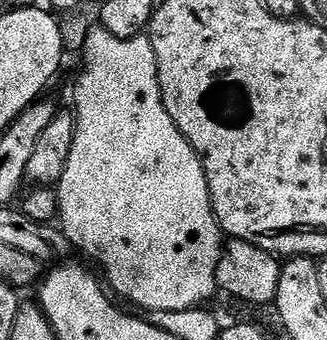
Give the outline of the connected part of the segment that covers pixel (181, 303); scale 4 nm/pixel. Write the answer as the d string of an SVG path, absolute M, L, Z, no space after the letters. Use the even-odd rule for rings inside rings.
M94 26L87 32L83 40L83 73L79 76L79 85L75 88L75 133L73 134L73 150L69 154L69 162L65 166L65 174L59 179L57 195L59 197L58 223L61 231L69 238L69 242L80 253L84 252L91 260L96 260L107 275L106 283L111 283L110 291L120 301L128 300L139 308L144 308L147 314L155 311L185 311L206 305L211 295L216 295L217 285L215 271L217 262L223 254L225 236L213 214L213 206L209 198L209 186L205 178L205 170L199 161L199 155L189 146L189 142L177 130L173 118L169 118L169 110L165 110L159 75L157 74L157 58L153 54L150 35L134 36L133 38L117 38L109 34L102 26Z

